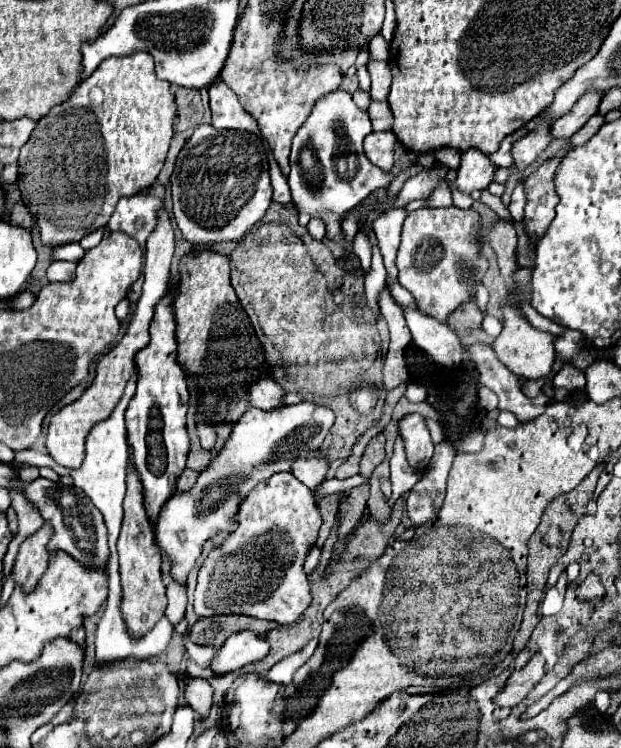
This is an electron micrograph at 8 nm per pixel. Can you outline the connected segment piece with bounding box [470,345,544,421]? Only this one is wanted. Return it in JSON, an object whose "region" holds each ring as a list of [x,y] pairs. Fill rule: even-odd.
{"region":[[[472,345],[470,347],[472,361],[476,363],[480,371],[480,385],[492,389],[500,403],[498,409],[508,409],[512,411],[518,421],[530,421],[544,413],[544,407],[536,407],[522,391],[520,391],[520,381],[514,373],[510,373],[496,357],[492,347],[488,345]]]}

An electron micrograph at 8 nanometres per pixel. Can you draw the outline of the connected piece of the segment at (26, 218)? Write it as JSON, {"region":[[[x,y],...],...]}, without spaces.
{"region":[[[14,203],[14,205],[10,207],[8,221],[14,223],[14,225],[22,225],[22,227],[26,227],[26,229],[30,229],[30,227],[34,225],[32,215],[28,213],[28,209],[26,209],[22,203]]]}

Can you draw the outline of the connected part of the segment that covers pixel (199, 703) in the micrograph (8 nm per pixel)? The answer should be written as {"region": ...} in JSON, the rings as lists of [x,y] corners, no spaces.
{"region":[[[186,677],[186,687],[184,687],[184,697],[188,705],[200,715],[206,717],[212,705],[212,687],[206,679],[200,677]]]}

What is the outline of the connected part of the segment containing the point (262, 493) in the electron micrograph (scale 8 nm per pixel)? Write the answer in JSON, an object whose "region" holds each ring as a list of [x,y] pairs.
{"region":[[[274,473],[250,491],[236,519],[238,529],[206,557],[198,571],[196,615],[250,615],[282,625],[298,621],[312,601],[302,565],[322,525],[312,493],[292,473]]]}

